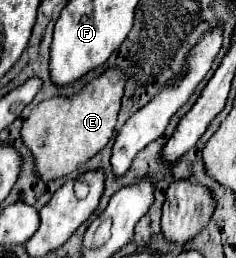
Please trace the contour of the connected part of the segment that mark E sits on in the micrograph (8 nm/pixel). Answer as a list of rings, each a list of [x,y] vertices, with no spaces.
[[[108,68],[104,74],[86,84],[80,94],[72,98],[50,98],[32,108],[20,136],[34,156],[34,170],[40,180],[50,182],[54,178],[72,174],[108,144],[116,128],[122,92],[124,76],[120,68]]]

